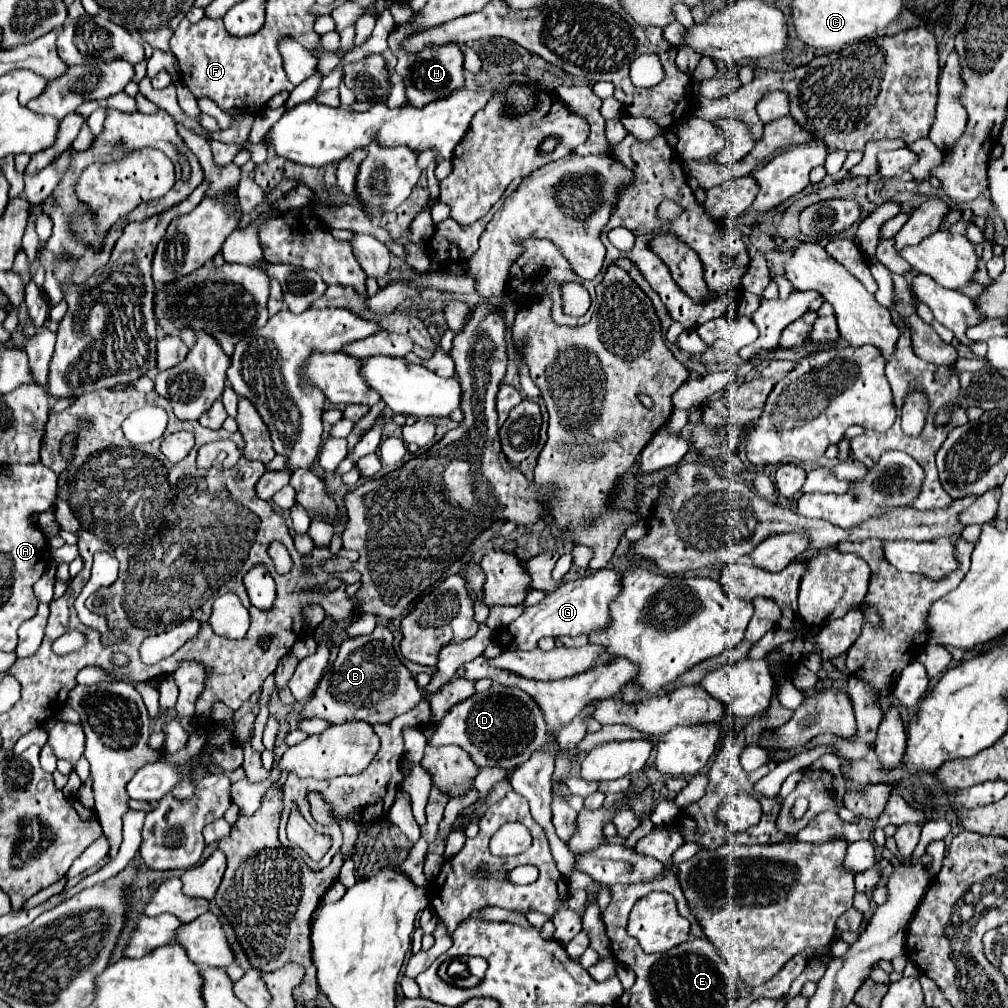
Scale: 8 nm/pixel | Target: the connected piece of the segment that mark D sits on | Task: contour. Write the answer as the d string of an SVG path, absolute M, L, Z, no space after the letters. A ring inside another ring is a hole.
M492 687L488 693L476 693L474 697L464 699L464 703L456 703L448 715L436 727L432 745L460 745L478 767L494 765L514 769L522 761L526 761L534 751L542 749L542 745L552 743L546 733L546 723L540 707L534 703L530 695L516 687Z

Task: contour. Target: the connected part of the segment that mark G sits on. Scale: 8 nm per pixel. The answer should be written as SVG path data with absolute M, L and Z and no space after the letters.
M600 569L596 573L590 573L586 577L580 577L576 581L570 581L562 587L562 591L554 591L552 595L546 595L540 603L532 607L524 607L524 613L512 621L506 627L506 633L510 633L510 647L516 647L520 651L530 651L538 647L538 639L542 637L576 637L576 635L590 635L592 631L602 631L608 627L608 603L616 599L620 593L620 571L616 569Z

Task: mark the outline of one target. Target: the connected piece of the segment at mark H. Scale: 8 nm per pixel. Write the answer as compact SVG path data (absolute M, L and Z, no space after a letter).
M402 23L388 35L388 47L398 59L394 71L402 77L408 101L414 107L424 107L426 103L446 97L448 93L464 85L464 73L462 73L464 57L462 57L460 47L456 47L456 43L450 43L448 47L436 47L436 51L420 51L420 55L404 55L404 51L400 51L402 39L408 35L416 35L416 33L420 31L408 31L408 23Z

